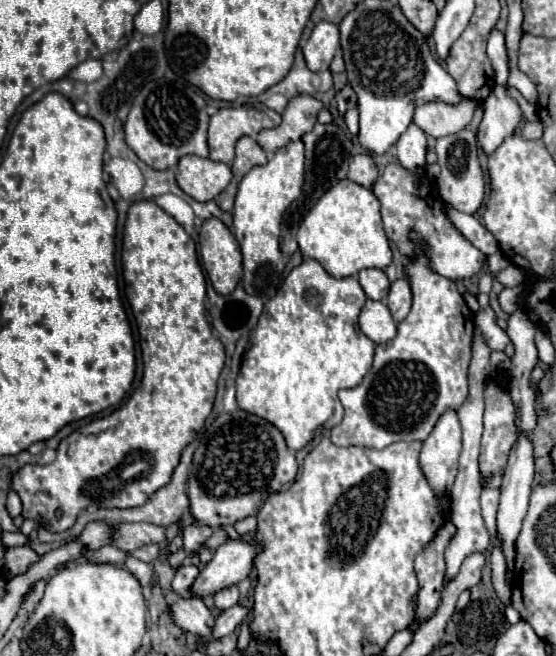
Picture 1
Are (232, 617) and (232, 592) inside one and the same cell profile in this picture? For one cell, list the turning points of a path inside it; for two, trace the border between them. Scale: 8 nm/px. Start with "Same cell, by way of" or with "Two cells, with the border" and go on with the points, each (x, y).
Two cells, with the border (217, 612), (226, 610), (227, 608), (232, 608), (233, 606), (236, 606), (238, 603), (241, 602)

